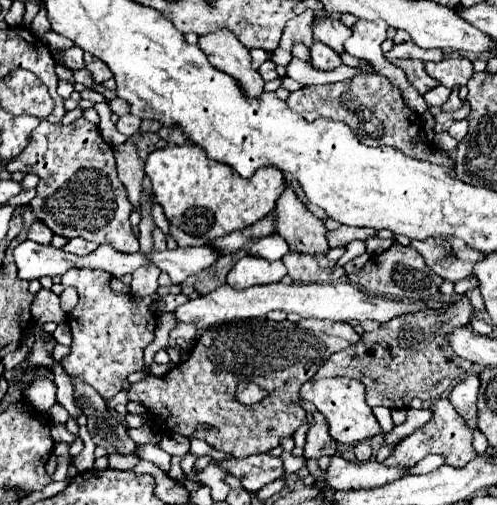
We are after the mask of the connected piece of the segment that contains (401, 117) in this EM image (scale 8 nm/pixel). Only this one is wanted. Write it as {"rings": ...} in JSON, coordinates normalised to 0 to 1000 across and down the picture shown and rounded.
{"rings":[[[718,145],[714,152],[686,160],[686,164],[662,164],[662,168],[626,168],[606,172],[590,180],[577,196],[577,208],[606,224],[618,240],[634,240],[642,232],[662,232],[690,240],[706,251],[710,263],[734,283],[734,287],[783,287],[791,295],[811,299],[823,311],[903,327],[915,331],[899,299],[839,299],[835,275],[847,271],[847,236],[839,224],[831,224],[815,200],[807,196],[807,180],[771,149],[730,149]]]}

